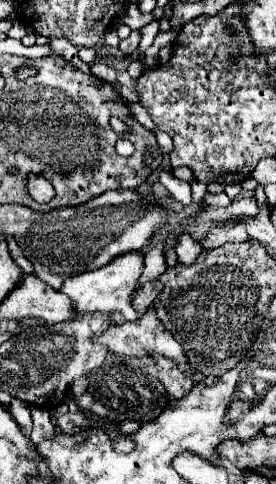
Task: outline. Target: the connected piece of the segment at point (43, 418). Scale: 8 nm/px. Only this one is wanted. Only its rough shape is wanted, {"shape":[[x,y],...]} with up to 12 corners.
{"shape":[[31,407],[33,431],[37,445],[45,437],[53,437],[51,413],[41,407]]}

